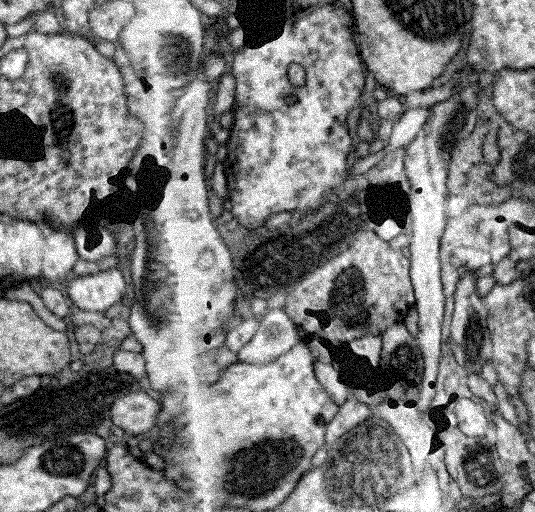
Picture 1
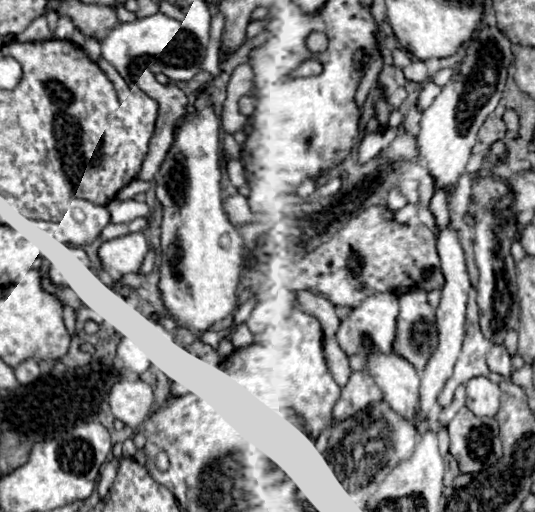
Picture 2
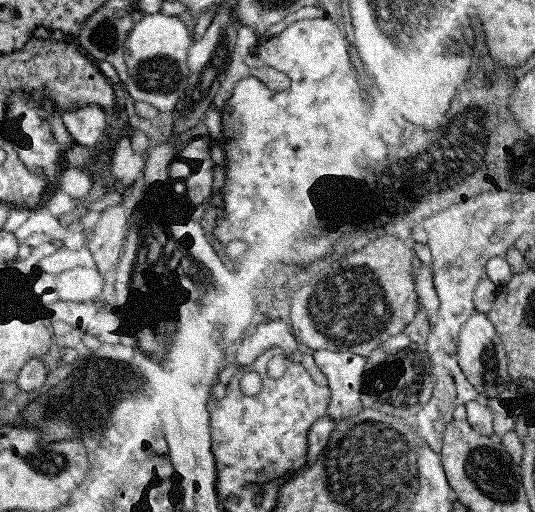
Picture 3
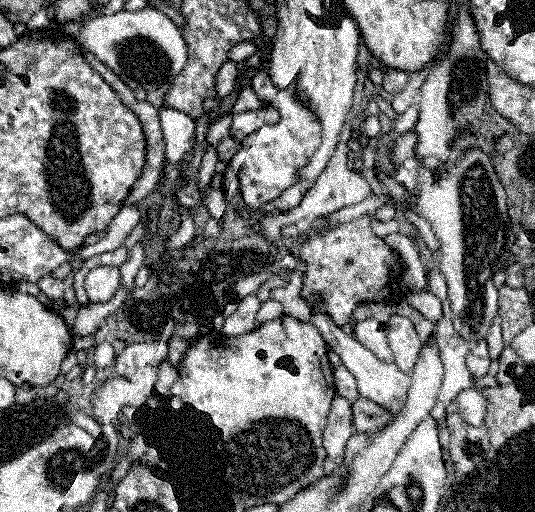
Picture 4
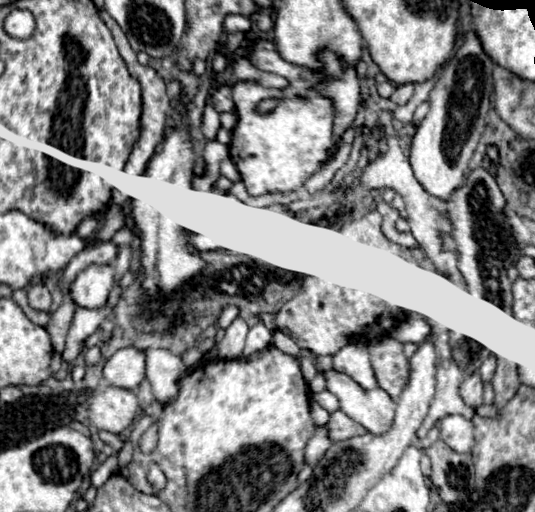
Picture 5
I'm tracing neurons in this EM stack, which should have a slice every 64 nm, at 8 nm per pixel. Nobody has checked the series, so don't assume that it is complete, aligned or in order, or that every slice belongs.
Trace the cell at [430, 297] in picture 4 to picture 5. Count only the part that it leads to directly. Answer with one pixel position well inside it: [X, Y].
[412, 329]

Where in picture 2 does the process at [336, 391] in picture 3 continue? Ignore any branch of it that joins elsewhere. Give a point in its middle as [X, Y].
[376, 316]

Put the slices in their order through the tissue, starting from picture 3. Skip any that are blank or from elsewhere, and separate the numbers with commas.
3, 1, 2, 5, 4

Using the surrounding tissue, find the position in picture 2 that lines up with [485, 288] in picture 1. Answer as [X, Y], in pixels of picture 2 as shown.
[514, 255]

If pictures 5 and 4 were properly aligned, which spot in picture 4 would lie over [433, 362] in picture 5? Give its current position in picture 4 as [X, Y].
[442, 339]

